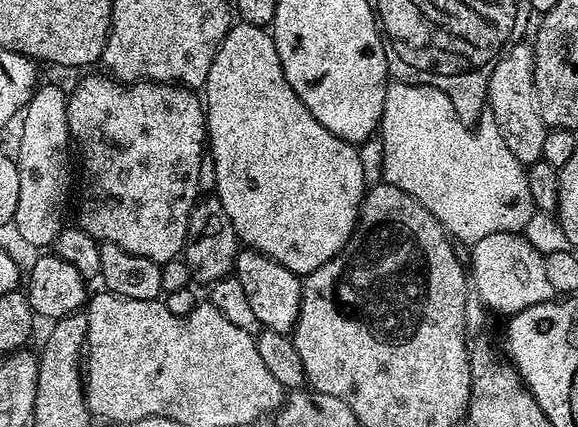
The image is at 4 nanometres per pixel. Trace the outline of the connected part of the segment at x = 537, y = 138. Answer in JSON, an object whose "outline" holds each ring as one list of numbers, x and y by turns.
{"outline":[[521,41,512,44,504,52,498,65,494,65,494,73,490,73,488,82,486,107,490,117,498,125,510,153,514,153,517,161,527,165,542,159,542,144,546,142,550,128,542,121,542,113,538,105,531,42]]}

